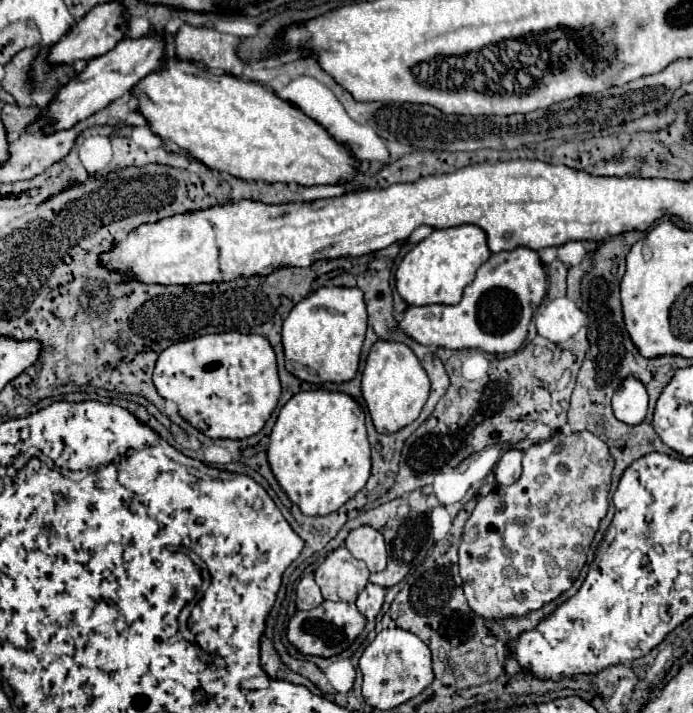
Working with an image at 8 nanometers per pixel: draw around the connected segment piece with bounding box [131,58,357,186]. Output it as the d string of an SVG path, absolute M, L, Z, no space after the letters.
M165 58L155 72L147 74L131 88L131 96L137 100L137 112L143 114L151 132L157 134L165 146L175 144L179 152L199 160L211 170L227 172L243 180L295 182L299 186L337 184L339 180L357 174L357 160L351 152L329 136L329 132L325 132L325 128L321 128L315 120L287 100L281 100L275 92L267 92L253 82L239 80L231 74L215 74L207 78L207 70L199 68L199 64Z

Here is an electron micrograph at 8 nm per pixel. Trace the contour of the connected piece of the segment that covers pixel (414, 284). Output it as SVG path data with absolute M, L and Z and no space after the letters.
M455 226L445 230L433 230L433 234L421 240L397 268L397 292L409 306L429 304L457 304L463 296L463 288L473 282L477 268L491 256L487 246L487 234L475 226Z

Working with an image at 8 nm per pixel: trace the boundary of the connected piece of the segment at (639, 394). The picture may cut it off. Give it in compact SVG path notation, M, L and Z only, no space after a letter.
M627 376L613 396L613 414L625 424L639 424L647 414L647 390L635 376Z

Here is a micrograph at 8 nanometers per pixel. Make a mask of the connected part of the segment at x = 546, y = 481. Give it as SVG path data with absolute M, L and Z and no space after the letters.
M557 432L549 440L533 444L525 452L525 456L523 456L523 474L521 474L521 478L515 484L511 484L511 486L497 486L497 488L493 488L487 496L483 496L477 502L473 514L469 516L469 520L467 520L465 528L463 528L463 538L461 538L461 546L459 546L459 570L461 570L461 578L463 578L463 590L465 590L465 596L469 600L471 610L475 614L479 614L481 618L489 618L489 620L491 618L525 616L527 612L541 608L543 604L555 600L561 592L571 588L571 584L579 576L579 570L585 564L587 550L589 550L589 544L591 544L591 540L593 540L593 536L595 536L595 532L599 528L599 522L607 514L607 508L609 508L607 494L609 494L609 486L611 486L611 472L613 472L611 454L609 454L607 446L603 444L603 440L599 440L595 434L591 434L591 432L573 432L573 434L565 436L565 434Z

